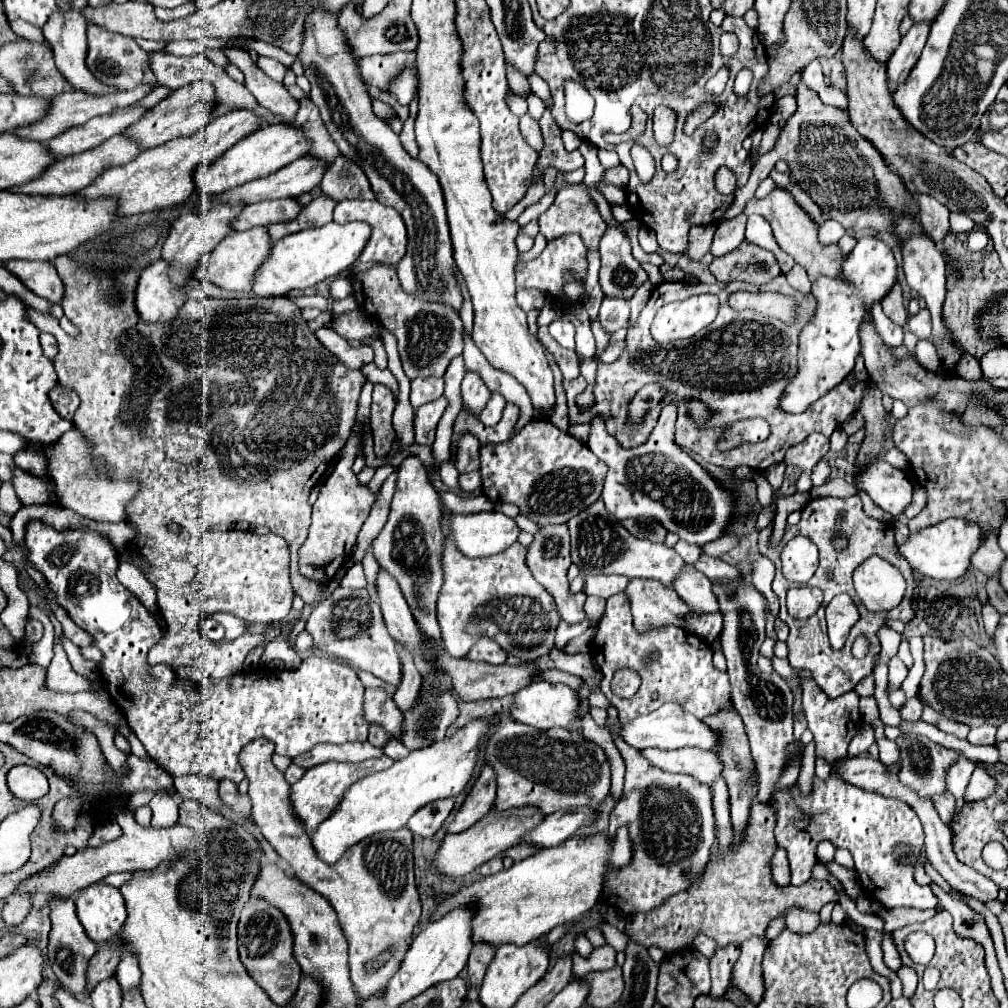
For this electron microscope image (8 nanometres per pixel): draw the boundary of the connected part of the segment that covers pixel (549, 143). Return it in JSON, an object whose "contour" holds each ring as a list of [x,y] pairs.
{"contour":[[[547,106],[541,120],[539,120],[539,128],[543,132],[543,148],[539,152],[533,176],[531,176],[531,184],[535,184],[539,178],[545,176],[545,170],[549,166],[553,166],[557,172],[573,172],[577,168],[583,168],[585,158],[579,150],[567,152],[563,142],[561,142],[561,128],[555,124],[553,116],[551,116],[551,108]]]}

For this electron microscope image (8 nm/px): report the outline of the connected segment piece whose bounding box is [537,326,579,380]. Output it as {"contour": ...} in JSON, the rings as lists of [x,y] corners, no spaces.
{"contour":[[[540,326],[537,335],[543,346],[555,356],[555,360],[557,360],[561,372],[563,372],[563,378],[565,378],[565,380],[577,378],[577,376],[579,376],[579,362],[577,362],[575,350],[565,350],[565,348],[561,348],[561,346],[549,336],[547,326]]]}

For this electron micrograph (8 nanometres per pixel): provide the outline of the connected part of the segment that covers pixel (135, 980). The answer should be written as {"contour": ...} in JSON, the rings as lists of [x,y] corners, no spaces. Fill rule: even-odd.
{"contour":[[[125,954],[117,966],[117,980],[123,986],[123,990],[129,990],[141,982],[141,968],[137,966],[137,958],[133,954]]]}

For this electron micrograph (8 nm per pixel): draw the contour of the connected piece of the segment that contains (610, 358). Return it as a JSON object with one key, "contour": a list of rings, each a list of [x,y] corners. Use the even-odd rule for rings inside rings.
{"contour":[[[617,342],[605,348],[605,352],[601,354],[601,362],[615,362],[621,356],[621,350],[625,350],[625,342]]]}

